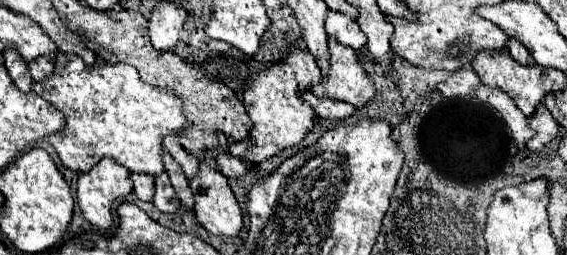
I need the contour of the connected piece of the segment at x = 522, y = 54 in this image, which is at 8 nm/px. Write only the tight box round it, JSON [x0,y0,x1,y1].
[508,41,534,65]

